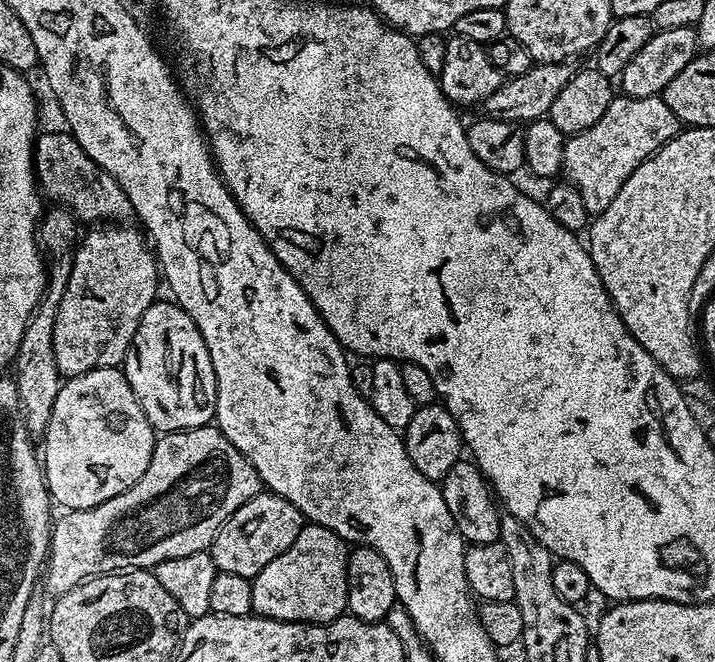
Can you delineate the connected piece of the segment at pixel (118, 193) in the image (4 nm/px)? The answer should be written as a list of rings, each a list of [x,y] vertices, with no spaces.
[[[66,130],[39,133],[33,143],[34,171],[43,195],[67,208],[77,221],[96,226],[101,222],[128,222],[134,213],[130,198],[118,186],[113,176],[107,174]]]

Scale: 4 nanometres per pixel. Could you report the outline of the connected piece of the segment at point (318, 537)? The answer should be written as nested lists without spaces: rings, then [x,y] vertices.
[[[311,522],[274,562],[262,566],[252,581],[252,612],[269,620],[326,624],[345,615],[348,606],[348,553],[345,541],[329,528]]]

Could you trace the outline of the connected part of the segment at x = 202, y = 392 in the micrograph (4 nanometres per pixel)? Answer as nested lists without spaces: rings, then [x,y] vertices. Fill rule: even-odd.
[[[157,299],[142,314],[122,365],[124,376],[130,382],[130,390],[134,390],[134,398],[138,398],[146,418],[160,434],[203,428],[213,423],[216,414],[216,379],[214,366],[210,362],[210,350],[206,350],[206,342],[198,326],[194,326],[190,314],[183,312],[179,304],[165,300]]]

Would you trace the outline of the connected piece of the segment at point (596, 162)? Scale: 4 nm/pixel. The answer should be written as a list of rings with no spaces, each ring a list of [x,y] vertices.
[[[613,95],[606,114],[586,130],[576,132],[564,141],[563,175],[580,192],[585,210],[595,214],[614,202],[614,194],[622,190],[624,180],[636,167],[649,160],[666,141],[681,131],[680,120],[660,96]]]

